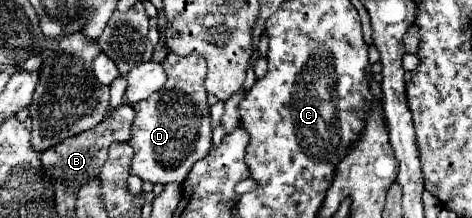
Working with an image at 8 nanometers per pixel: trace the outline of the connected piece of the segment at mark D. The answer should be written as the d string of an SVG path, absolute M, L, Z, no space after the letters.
M170 52L162 62L168 80L162 90L134 106L136 120L130 146L136 150L130 172L152 184L184 182L194 162L202 160L210 150L212 126L210 106L206 102L206 60L200 54L178 56Z

